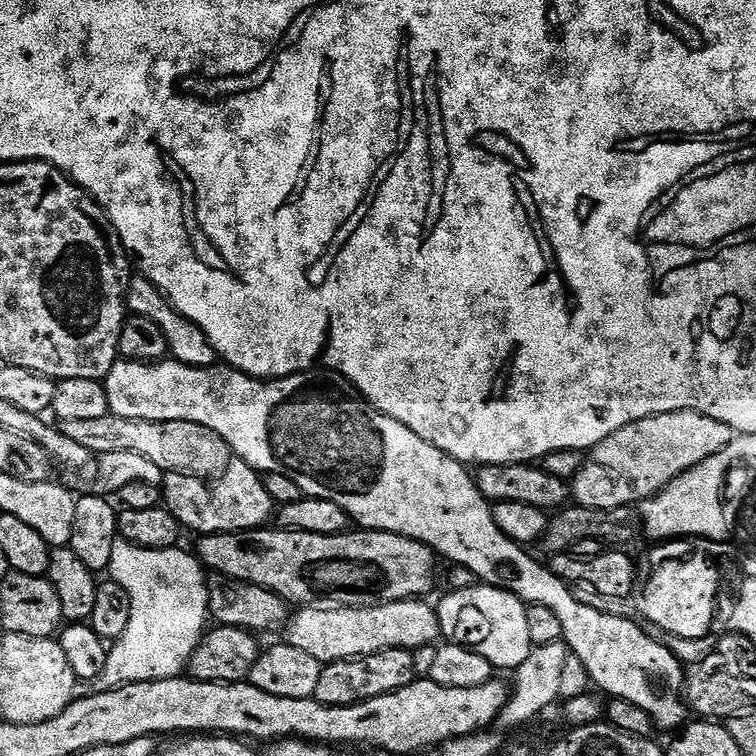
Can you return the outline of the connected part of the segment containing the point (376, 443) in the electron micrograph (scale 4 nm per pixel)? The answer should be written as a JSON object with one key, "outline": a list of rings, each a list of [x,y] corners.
{"outline":[[[120,358],[117,359],[115,366],[110,370],[110,374],[103,381],[103,385],[108,395],[108,410],[113,416],[134,418],[135,420],[145,420],[146,422],[198,422],[198,426],[206,426],[206,430],[214,430],[214,434],[221,436],[232,447],[233,453],[239,459],[244,460],[250,467],[256,469],[257,472],[261,474],[265,472],[286,474],[286,478],[290,478],[290,482],[298,482],[300,491],[304,496],[326,498],[330,502],[342,506],[342,510],[349,518],[355,521],[355,523],[356,520],[360,523],[357,525],[361,529],[371,530],[373,532],[393,532],[399,536],[417,540],[418,543],[431,548],[437,557],[444,559],[445,556],[446,559],[453,560],[451,562],[453,565],[470,570],[476,575],[477,581],[514,593],[519,600],[524,601],[525,605],[537,604],[538,606],[550,606],[550,610],[554,610],[554,614],[558,614],[558,619],[562,622],[563,641],[568,645],[569,653],[580,659],[582,666],[586,666],[589,681],[601,693],[607,694],[609,697],[617,700],[634,702],[634,706],[642,706],[642,710],[646,710],[646,714],[650,714],[652,723],[657,729],[676,727],[676,729],[679,729],[689,719],[687,716],[690,716],[690,709],[682,695],[684,681],[686,679],[686,668],[673,652],[666,650],[666,646],[662,642],[650,638],[643,627],[639,628],[636,625],[637,621],[635,619],[627,620],[621,616],[611,616],[602,610],[594,610],[594,606],[590,606],[583,599],[579,600],[572,593],[573,589],[552,573],[551,567],[547,563],[539,564],[528,553],[531,551],[527,547],[514,543],[510,538],[506,538],[506,534],[502,534],[502,530],[498,530],[498,522],[494,522],[492,504],[478,490],[473,473],[465,465],[461,464],[459,460],[455,460],[453,456],[447,456],[445,452],[438,450],[430,442],[418,438],[418,434],[414,434],[414,430],[410,430],[402,422],[390,418],[386,414],[382,414],[377,408],[373,408],[367,400],[363,398],[348,400],[350,385],[348,379],[341,372],[309,370],[306,372],[296,372],[292,376],[282,376],[278,380],[258,380],[254,376],[247,376],[245,372],[239,372],[237,368],[229,368],[227,366],[195,368],[194,366],[179,364],[177,360],[171,358],[165,358],[155,364],[139,364],[133,360]]]}

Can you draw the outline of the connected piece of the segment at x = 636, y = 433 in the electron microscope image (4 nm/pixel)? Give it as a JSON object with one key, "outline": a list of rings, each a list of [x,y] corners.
{"outline":[[[671,412],[658,414],[650,418],[642,418],[630,426],[622,426],[610,438],[595,444],[585,455],[584,465],[570,481],[570,496],[581,508],[626,508],[643,505],[651,496],[657,496],[674,478],[678,478],[686,470],[690,470],[698,462],[710,458],[710,454],[718,454],[732,441],[734,433],[730,426],[697,412]]]}

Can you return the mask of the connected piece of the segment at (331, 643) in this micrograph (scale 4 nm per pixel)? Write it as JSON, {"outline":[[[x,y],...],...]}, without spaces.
{"outline":[[[424,598],[399,600],[373,608],[339,606],[300,606],[291,613],[282,629],[283,643],[298,646],[305,654],[318,658],[320,665],[339,660],[358,660],[391,648],[409,650],[436,644],[441,639],[440,619],[435,607]]]}

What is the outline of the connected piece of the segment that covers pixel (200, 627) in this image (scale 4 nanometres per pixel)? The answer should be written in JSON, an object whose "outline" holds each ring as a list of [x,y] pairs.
{"outline":[[[119,538],[114,542],[114,554],[110,554],[107,571],[111,580],[118,582],[118,586],[122,586],[122,590],[130,594],[130,626],[126,626],[126,634],[122,634],[111,645],[106,666],[90,682],[92,692],[110,692],[121,684],[169,680],[187,669],[188,659],[200,645],[200,638],[209,627],[210,613],[205,569],[191,551],[183,552],[182,549],[183,547],[177,546],[166,550],[150,550]]]}

